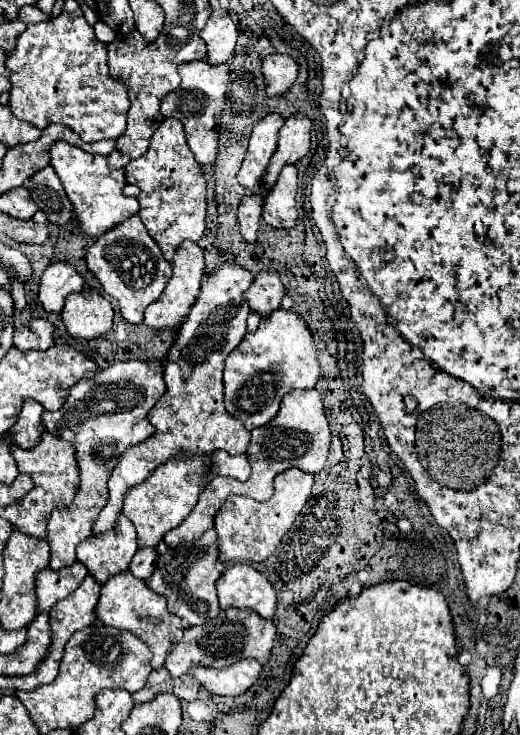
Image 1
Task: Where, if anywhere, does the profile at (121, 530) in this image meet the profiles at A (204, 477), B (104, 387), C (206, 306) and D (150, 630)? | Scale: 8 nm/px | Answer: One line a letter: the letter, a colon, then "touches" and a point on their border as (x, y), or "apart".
A: touches (134, 528)
B: touches (79, 544)
C: touches (108, 529)
D: touches (115, 574)

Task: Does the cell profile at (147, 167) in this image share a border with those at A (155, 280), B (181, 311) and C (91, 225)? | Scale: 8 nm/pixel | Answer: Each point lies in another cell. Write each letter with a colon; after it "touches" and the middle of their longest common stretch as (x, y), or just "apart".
A: touches (153, 238)
B: touches (181, 243)
C: touches (138, 205)

